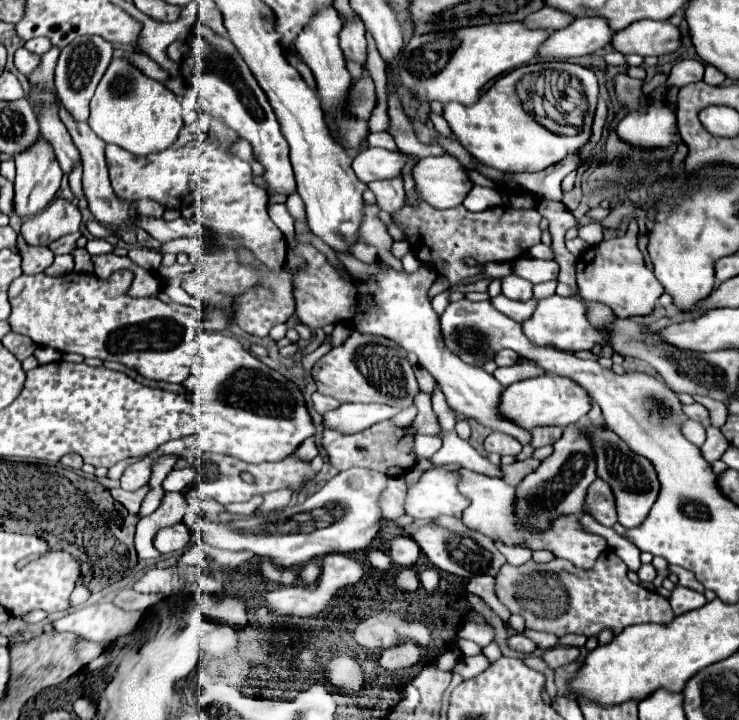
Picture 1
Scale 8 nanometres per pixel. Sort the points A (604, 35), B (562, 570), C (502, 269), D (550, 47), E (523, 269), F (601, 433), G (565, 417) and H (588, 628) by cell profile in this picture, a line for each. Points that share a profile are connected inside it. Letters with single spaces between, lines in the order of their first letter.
A D
B H
C
E
F
G

